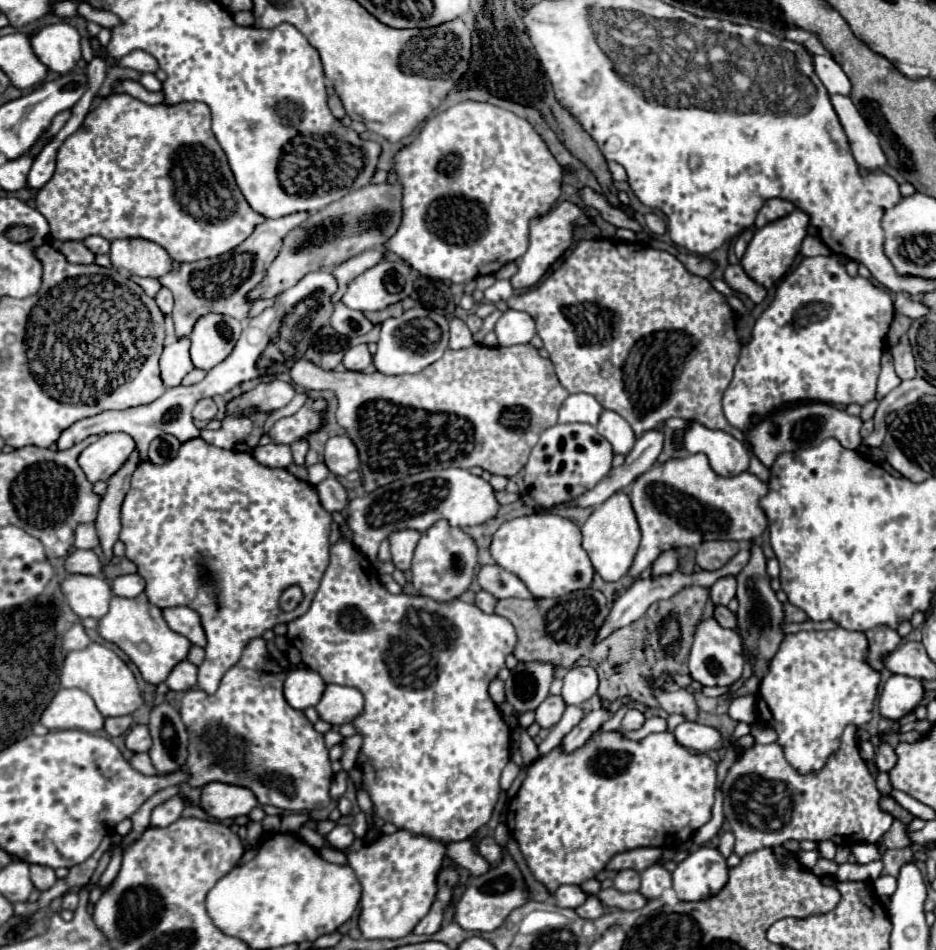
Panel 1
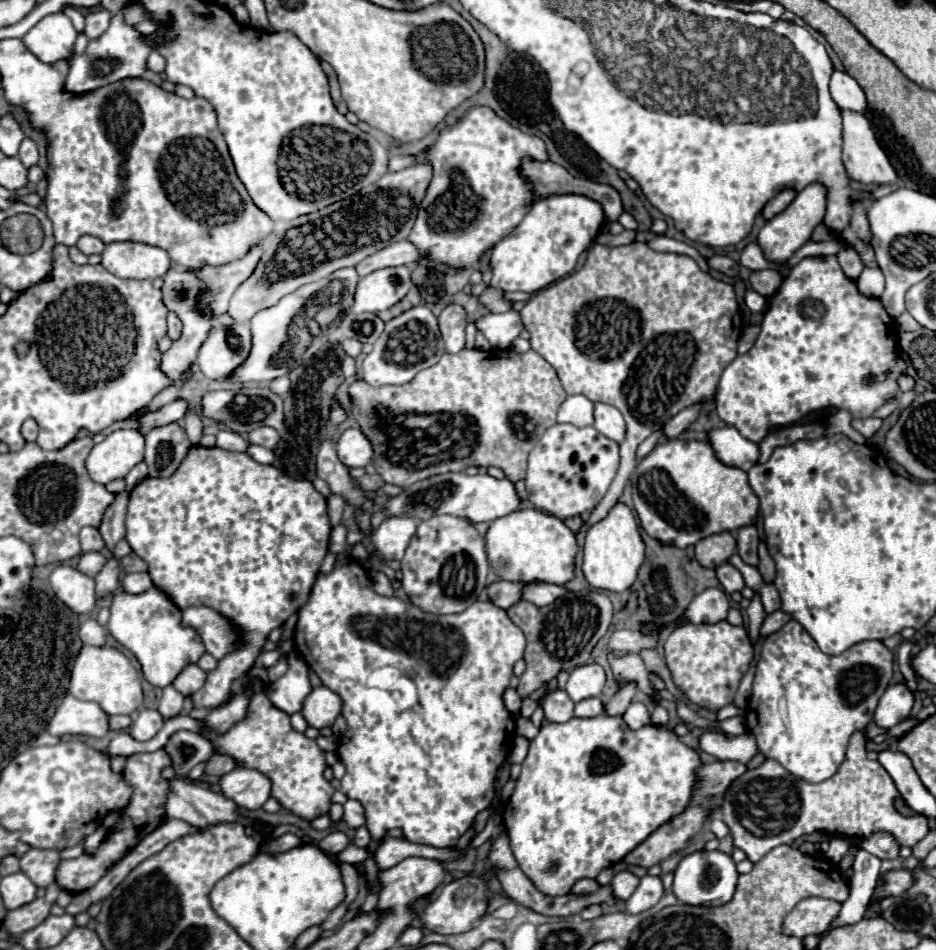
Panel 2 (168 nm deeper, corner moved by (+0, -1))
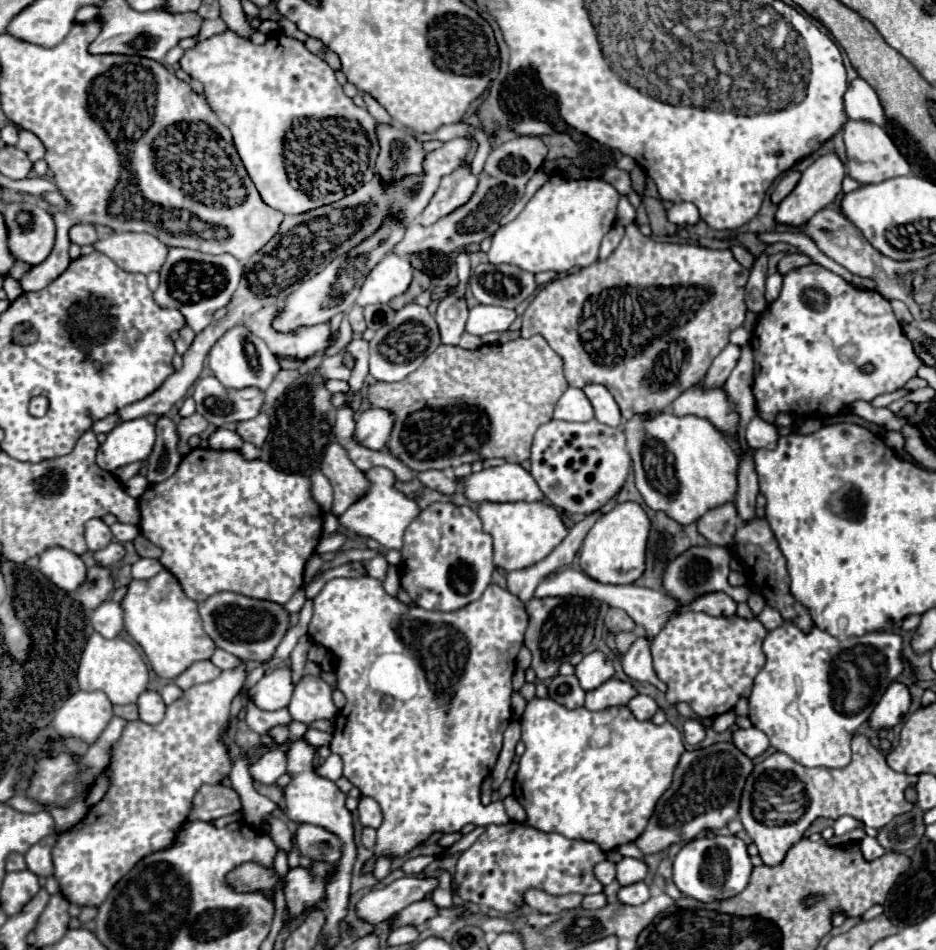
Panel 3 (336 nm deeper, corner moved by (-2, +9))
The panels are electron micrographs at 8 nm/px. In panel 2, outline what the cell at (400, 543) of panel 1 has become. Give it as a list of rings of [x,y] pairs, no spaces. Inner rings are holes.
[[[390,516],[372,534],[372,546],[388,560],[402,560],[410,538],[416,532],[416,522],[410,516]]]

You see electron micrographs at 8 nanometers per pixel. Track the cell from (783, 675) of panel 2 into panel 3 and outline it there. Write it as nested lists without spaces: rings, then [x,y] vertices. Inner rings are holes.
[[[794,620],[768,632],[764,640],[766,664],[758,672],[750,692],[750,720],[770,738],[770,746],[788,754],[794,762],[806,768],[844,768],[850,762],[850,740],[858,726],[872,714],[878,696],[902,672],[902,638],[894,632],[870,632],[852,638],[832,638],[828,632],[812,626],[808,632],[800,630]]]

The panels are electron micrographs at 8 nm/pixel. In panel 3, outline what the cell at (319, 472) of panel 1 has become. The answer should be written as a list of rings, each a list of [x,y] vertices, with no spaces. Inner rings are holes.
[[[322,472],[312,474],[312,496],[316,498],[316,502],[320,504],[320,508],[324,512],[328,512],[332,508],[332,500],[334,500],[332,498],[332,486]]]

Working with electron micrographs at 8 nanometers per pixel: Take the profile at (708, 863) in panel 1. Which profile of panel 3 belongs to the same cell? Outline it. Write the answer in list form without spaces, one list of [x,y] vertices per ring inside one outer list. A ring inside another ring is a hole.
[[[714,836],[696,838],[682,846],[674,858],[674,884],[684,896],[700,902],[726,900],[740,894],[750,880],[752,862],[746,852],[746,844],[736,836]]]

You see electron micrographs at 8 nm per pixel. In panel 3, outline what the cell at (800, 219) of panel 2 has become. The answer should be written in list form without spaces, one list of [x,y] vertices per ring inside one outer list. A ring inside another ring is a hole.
[[[826,154],[820,156],[818,160],[814,160],[804,172],[800,182],[796,184],[796,188],[778,204],[776,210],[776,222],[784,224],[784,226],[802,226],[806,224],[816,212],[820,212],[822,208],[830,206],[836,198],[836,194],[842,190],[842,178],[846,176],[846,166],[840,162],[840,158],[836,154]]]

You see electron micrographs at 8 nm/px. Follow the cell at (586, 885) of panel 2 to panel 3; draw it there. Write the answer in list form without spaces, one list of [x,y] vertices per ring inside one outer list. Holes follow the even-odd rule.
[[[604,860],[604,862],[598,862],[596,866],[594,866],[594,876],[598,878],[598,882],[602,884],[602,886],[608,886],[614,878],[616,878],[616,870],[614,870],[616,866],[612,864],[612,862],[608,862],[608,860]]]

